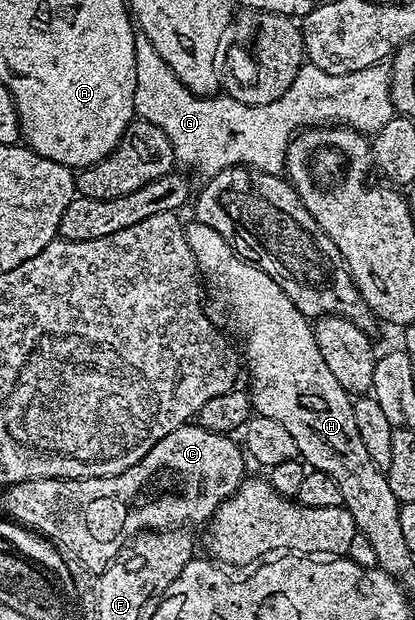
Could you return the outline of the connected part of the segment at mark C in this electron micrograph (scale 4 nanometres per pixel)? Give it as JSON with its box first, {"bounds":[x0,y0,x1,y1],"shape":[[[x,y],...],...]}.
{"bounds":[118,426,246,497],"shape":[[[199,426],[179,428],[170,434],[166,434],[166,438],[158,441],[138,463],[130,466],[130,470],[126,470],[122,475],[118,476],[118,482],[124,482],[124,494],[130,496],[144,484],[144,480],[152,472],[156,472],[160,466],[164,466],[168,462],[168,466],[172,466],[174,472],[180,472],[182,478],[192,476],[194,480],[208,480],[208,488],[216,488],[216,480],[220,480],[220,493],[228,497],[235,491],[237,484],[245,475],[244,460],[246,461],[241,445],[237,441],[236,445],[231,440],[232,438],[228,434],[207,432]]]}

